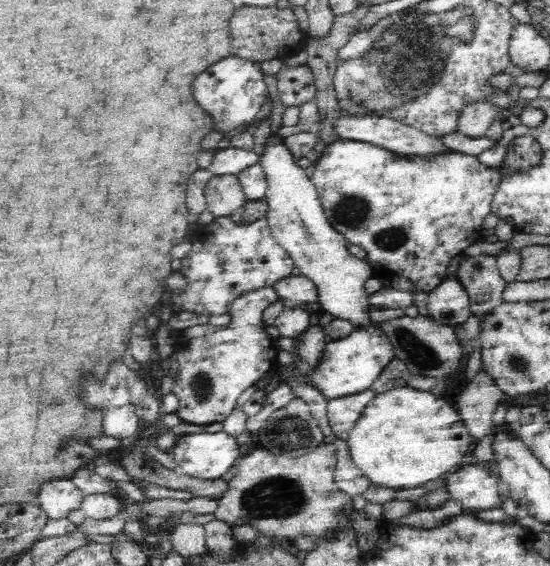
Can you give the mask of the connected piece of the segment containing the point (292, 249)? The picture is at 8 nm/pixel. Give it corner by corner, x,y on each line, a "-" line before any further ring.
268,137
259,162
267,179
267,189
263,197
265,218
277,245
288,253
293,265
302,271
301,274
318,287
318,303
323,306
324,311
336,318
351,321
355,328
360,325
372,325
365,283
373,277
374,267
366,260
357,259
350,254
348,241
328,220
316,186
284,146
283,138
269,140

